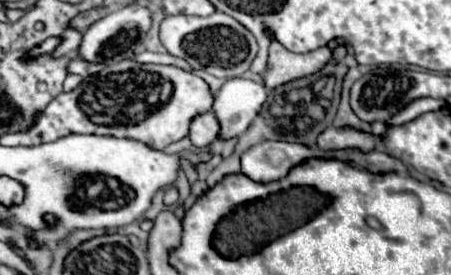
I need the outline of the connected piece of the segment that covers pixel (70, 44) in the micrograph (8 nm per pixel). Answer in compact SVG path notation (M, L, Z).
M66 29L62 35L62 43L52 51L52 57L66 57L70 53L74 53L74 49L78 49L82 33L74 31L74 29Z

